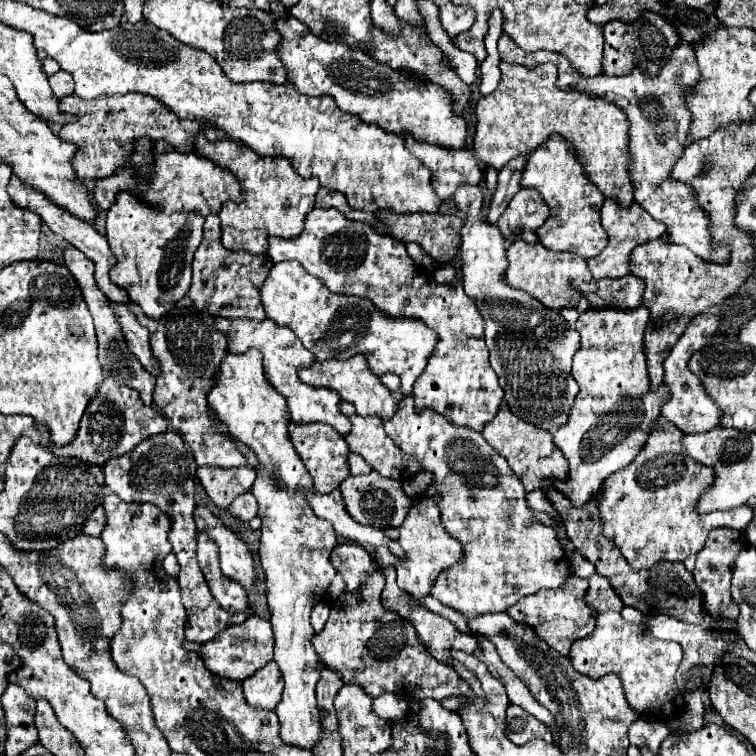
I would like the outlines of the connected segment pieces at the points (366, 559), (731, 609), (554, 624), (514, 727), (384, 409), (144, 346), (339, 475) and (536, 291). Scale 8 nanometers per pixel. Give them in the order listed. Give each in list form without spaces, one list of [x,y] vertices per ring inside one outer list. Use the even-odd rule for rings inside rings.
[[[352,542],[338,544],[332,550],[330,562],[344,576],[348,592],[358,590],[362,580],[376,570],[376,564],[372,562],[370,554],[360,544],[352,544]]]
[[[716,528],[710,532],[704,548],[696,556],[696,568],[692,572],[698,588],[704,594],[704,608],[712,616],[724,616],[728,620],[738,618],[738,608],[736,602],[730,598],[730,580],[732,580],[732,564],[736,556],[746,548],[748,540],[744,532],[736,532],[732,528]]]
[[[568,576],[568,580],[560,588],[556,588],[556,590],[540,590],[536,594],[520,600],[512,608],[508,608],[508,614],[514,620],[522,620],[522,622],[530,624],[548,646],[552,646],[560,654],[568,656],[572,642],[588,636],[594,630],[596,612],[592,612],[588,608],[588,604],[584,602],[586,590],[588,590],[588,582],[584,578]]]
[[[514,704],[508,706],[504,734],[514,744],[526,744],[528,740],[534,740],[534,738],[552,742],[552,732],[548,730],[548,726],[536,720],[534,716],[528,716],[528,712],[524,712],[520,706],[514,706]]]
[[[356,354],[348,360],[326,360],[326,362],[316,362],[312,368],[306,368],[306,370],[300,370],[300,380],[310,384],[310,386],[324,386],[324,388],[330,388],[334,392],[338,392],[342,396],[342,400],[354,404],[354,408],[358,410],[360,416],[380,416],[380,418],[392,418],[396,414],[396,404],[400,402],[400,398],[396,400],[394,394],[380,382],[380,378],[376,378],[376,374],[368,368],[368,362],[364,360],[364,356]]]
[[[112,304],[114,308],[114,314],[116,314],[116,320],[118,324],[122,326],[122,332],[126,336],[126,342],[128,342],[128,348],[130,352],[142,362],[144,370],[152,376],[158,376],[160,374],[160,366],[156,364],[154,356],[152,356],[152,348],[150,348],[150,332],[146,328],[142,328],[136,320],[136,316],[124,306],[124,304]]]
[[[288,422],[290,440],[302,458],[306,470],[310,472],[314,480],[314,490],[320,494],[328,494],[340,486],[340,482],[348,476],[348,444],[344,436],[340,436],[334,428],[328,428],[328,424],[292,424]]]
[[[514,242],[508,248],[508,272],[506,272],[506,280],[510,286],[520,288],[524,292],[528,292],[530,296],[534,296],[536,300],[540,300],[546,308],[552,310],[560,310],[560,308],[576,308],[578,302],[582,300],[580,292],[576,292],[574,288],[570,288],[570,280],[574,278],[582,278],[582,280],[592,280],[586,260],[580,256],[572,256],[568,252],[552,252],[548,248],[544,248],[540,242],[528,244],[528,242]]]

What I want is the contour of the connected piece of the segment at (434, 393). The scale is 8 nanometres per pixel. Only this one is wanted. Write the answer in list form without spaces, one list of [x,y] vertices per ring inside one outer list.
[[[314,208],[306,216],[304,232],[298,238],[284,240],[284,238],[270,238],[268,240],[270,250],[268,256],[274,262],[282,260],[298,260],[306,272],[318,276],[332,292],[348,294],[348,296],[360,296],[372,300],[382,312],[390,314],[392,318],[418,318],[426,326],[430,326],[438,334],[436,352],[430,356],[426,370],[420,374],[420,378],[414,384],[414,406],[416,410],[434,410],[448,418],[456,426],[472,428],[474,432],[482,432],[484,424],[488,424],[496,412],[500,410],[504,392],[498,384],[496,372],[492,372],[492,366],[488,362],[488,348],[484,344],[484,320],[480,320],[480,312],[470,296],[466,296],[460,280],[452,280],[448,284],[436,284],[422,268],[418,270],[414,260],[410,260],[404,242],[380,234],[376,228],[364,222],[348,220],[338,210],[318,210]]]

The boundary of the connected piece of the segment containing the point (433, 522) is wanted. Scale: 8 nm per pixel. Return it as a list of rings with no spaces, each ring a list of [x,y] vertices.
[[[422,496],[408,510],[408,516],[406,516],[404,524],[400,526],[400,538],[398,538],[398,544],[404,550],[404,560],[396,560],[396,556],[392,556],[392,552],[388,552],[388,548],[374,550],[374,558],[376,558],[378,566],[380,568],[394,566],[398,572],[398,586],[416,600],[428,598],[436,576],[462,560],[460,542],[456,538],[452,538],[446,532],[446,528],[442,526],[438,500],[440,500],[440,496]]]

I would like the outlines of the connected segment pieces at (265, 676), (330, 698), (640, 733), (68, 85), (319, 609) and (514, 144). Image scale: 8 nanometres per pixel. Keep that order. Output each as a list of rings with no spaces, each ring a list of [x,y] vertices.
[[[272,660],[264,668],[256,670],[252,676],[248,676],[244,682],[244,696],[248,704],[256,708],[266,708],[274,710],[274,706],[280,702],[282,690],[284,690],[284,680],[280,676],[278,664]]]
[[[318,662],[316,668],[320,672],[320,680],[316,684],[316,696],[318,696],[322,728],[328,730],[328,732],[336,732],[338,730],[338,720],[336,720],[336,712],[334,712],[334,696],[344,686],[344,680],[342,680],[340,672],[330,670],[322,662]]]
[[[636,720],[632,724],[632,728],[628,730],[628,738],[630,738],[630,744],[642,748],[642,746],[648,746],[652,750],[658,750],[660,744],[664,742],[664,738],[670,734],[670,730],[660,722],[660,720]]]
[[[64,70],[52,74],[48,80],[50,80],[50,86],[52,86],[52,90],[54,90],[54,94],[56,94],[58,98],[62,98],[62,96],[74,92],[72,76],[68,76],[68,72],[64,72]]]
[[[320,602],[314,610],[312,610],[312,628],[316,632],[320,632],[328,620],[328,614],[330,614],[330,606],[326,602]]]
[[[500,62],[500,70],[502,70],[502,78],[500,78],[498,90],[494,90],[488,96],[482,96],[474,108],[474,114],[476,114],[474,152],[476,152],[478,160],[492,166],[494,170],[498,170],[502,164],[508,164],[512,158],[536,150],[540,144],[544,144],[544,140],[548,140],[550,134],[558,132],[570,144],[574,144],[574,148],[580,154],[580,160],[586,166],[588,178],[604,192],[604,196],[616,198],[620,204],[630,206],[634,202],[634,196],[632,196],[632,180],[628,176],[628,164],[630,164],[628,128],[630,128],[630,124],[628,124],[626,114],[616,104],[612,104],[604,98],[590,98],[584,92],[560,90],[556,86],[558,70],[552,62],[538,64],[534,68],[526,68],[522,64]]]

